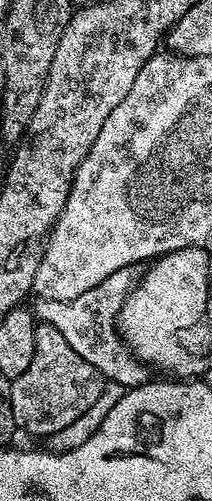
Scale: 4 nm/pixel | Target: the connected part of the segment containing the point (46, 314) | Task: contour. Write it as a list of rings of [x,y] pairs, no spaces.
[[[140,266],[124,267],[111,273],[111,277],[107,277],[107,281],[99,281],[99,285],[95,285],[95,289],[87,289],[87,293],[83,293],[71,301],[34,298],[31,303],[33,317],[38,323],[55,325],[55,329],[59,329],[59,334],[68,341],[71,349],[75,349],[75,353],[79,353],[79,357],[83,357],[83,361],[87,361],[87,365],[95,365],[95,369],[101,374],[102,379],[118,383],[127,389],[142,387],[145,383],[150,382],[150,368],[134,357],[133,350],[121,338],[117,325],[123,305],[142,274]]]

